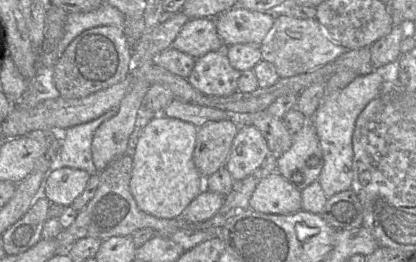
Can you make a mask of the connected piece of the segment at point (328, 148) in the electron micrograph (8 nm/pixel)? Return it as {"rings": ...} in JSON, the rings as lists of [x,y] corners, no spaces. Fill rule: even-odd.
{"rings":[[[384,67],[370,74],[357,76],[345,88],[327,94],[312,117],[323,155],[323,167],[318,182],[327,198],[351,189],[353,179],[352,137],[356,121],[370,101],[381,94],[383,82]]]}

